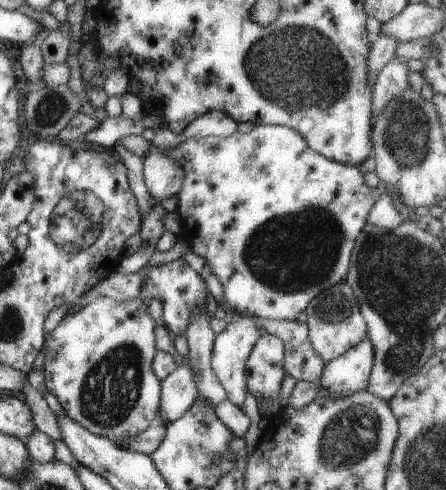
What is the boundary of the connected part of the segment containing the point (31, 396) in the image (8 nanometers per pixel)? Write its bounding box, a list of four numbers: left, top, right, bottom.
[20,380,63,441]

